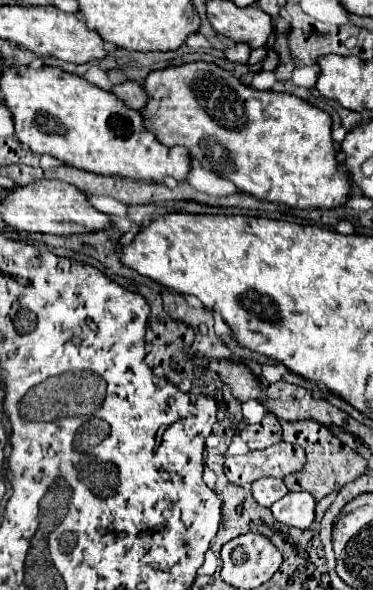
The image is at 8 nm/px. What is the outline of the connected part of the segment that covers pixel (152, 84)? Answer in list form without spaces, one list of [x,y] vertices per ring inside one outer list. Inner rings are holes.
[[[201,61],[149,73],[145,91],[149,95],[147,107],[141,111],[145,129],[153,131],[163,145],[187,147],[201,167],[233,181],[243,193],[297,209],[333,209],[345,205],[351,197],[351,181],[347,173],[339,171],[337,149],[331,137],[331,117],[311,103],[289,93],[245,87],[233,73]]]

